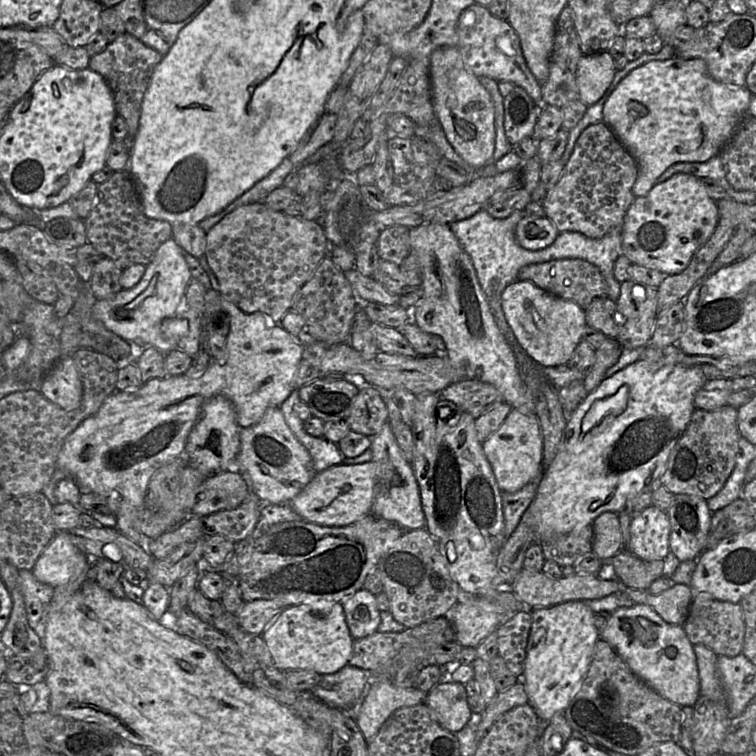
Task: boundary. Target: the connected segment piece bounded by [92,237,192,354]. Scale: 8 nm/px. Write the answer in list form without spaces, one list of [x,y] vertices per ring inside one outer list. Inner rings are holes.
[[[173,237],[156,250],[140,281],[132,288],[122,289],[113,297],[98,299],[92,309],[93,317],[115,335],[134,344],[136,349],[155,347],[164,354],[177,348],[177,341],[166,338],[161,331],[165,318],[174,317],[187,285],[192,278],[182,247]]]

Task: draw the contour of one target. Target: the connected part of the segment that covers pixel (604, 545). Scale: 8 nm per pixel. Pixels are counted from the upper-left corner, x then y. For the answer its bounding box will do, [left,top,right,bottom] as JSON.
[592,512,622,561]

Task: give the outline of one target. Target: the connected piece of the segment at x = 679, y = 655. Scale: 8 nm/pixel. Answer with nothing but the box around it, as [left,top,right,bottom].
[600,604,701,707]

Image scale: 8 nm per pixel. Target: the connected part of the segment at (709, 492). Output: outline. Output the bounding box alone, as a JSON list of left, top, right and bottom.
[659,405,740,500]

